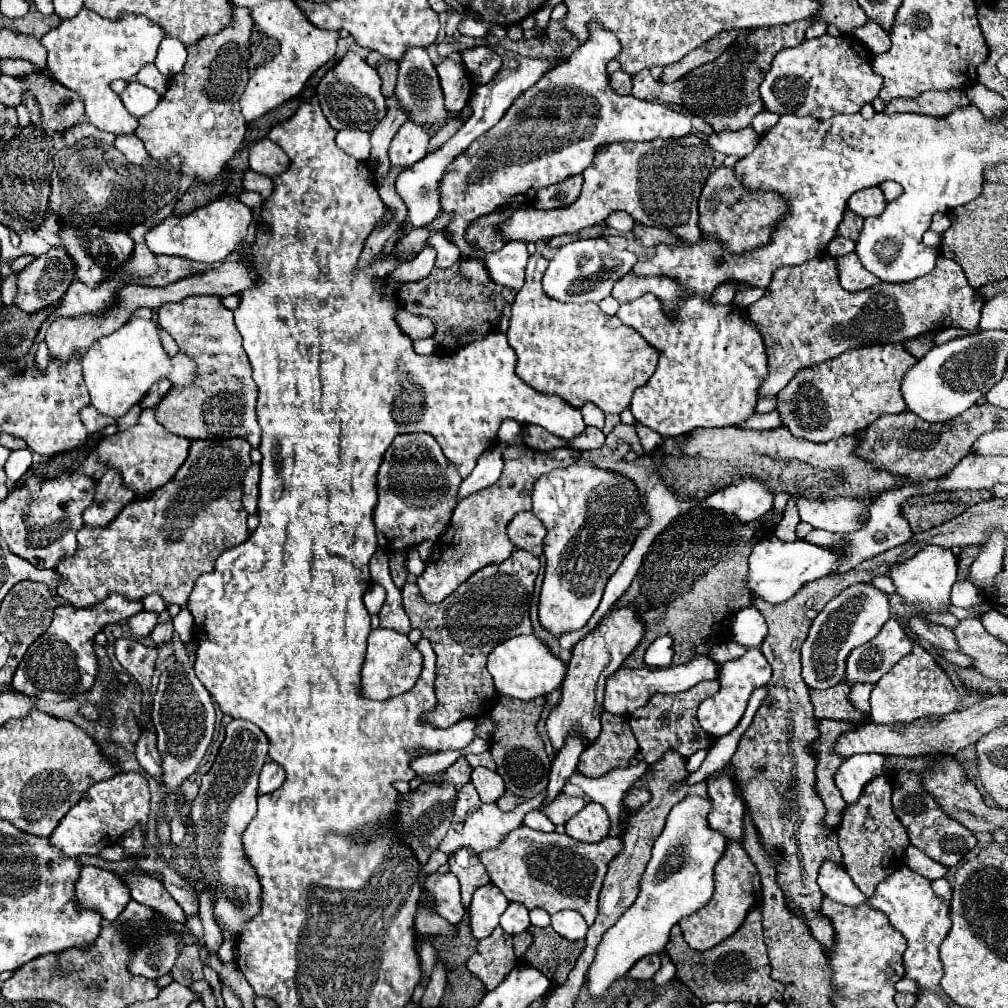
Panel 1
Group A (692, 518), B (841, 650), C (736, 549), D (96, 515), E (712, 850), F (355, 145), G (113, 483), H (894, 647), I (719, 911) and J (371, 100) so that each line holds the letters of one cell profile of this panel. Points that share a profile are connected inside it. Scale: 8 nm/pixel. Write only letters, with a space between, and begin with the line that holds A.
A C
B
D G
E
F
H
I
J

